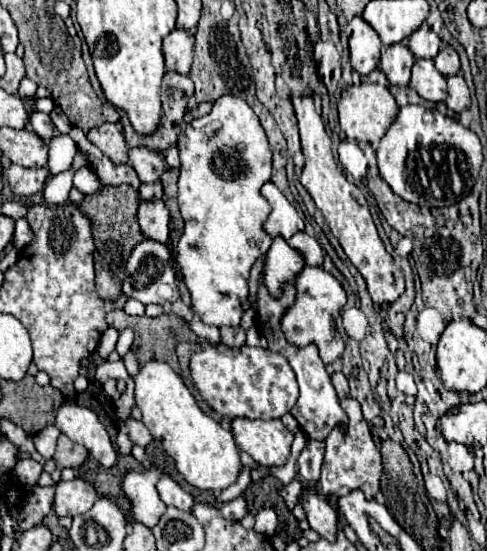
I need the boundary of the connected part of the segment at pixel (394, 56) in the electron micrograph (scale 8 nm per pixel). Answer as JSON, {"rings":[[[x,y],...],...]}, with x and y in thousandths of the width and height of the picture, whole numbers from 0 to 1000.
{"rings":[[[811,78],[786,89],[778,125],[795,136],[799,151],[836,154],[844,143],[844,122],[852,114],[852,100],[840,93],[832,78]]]}

